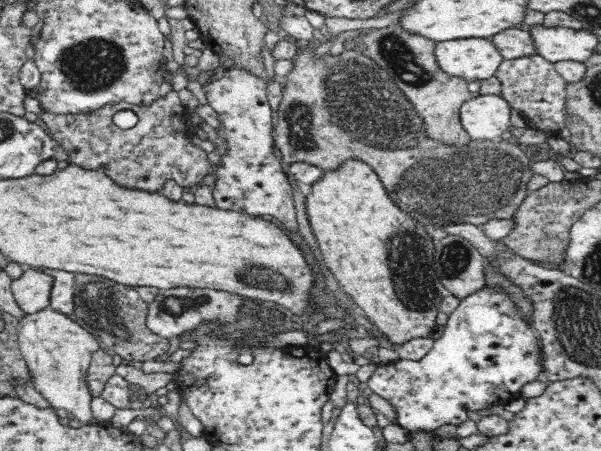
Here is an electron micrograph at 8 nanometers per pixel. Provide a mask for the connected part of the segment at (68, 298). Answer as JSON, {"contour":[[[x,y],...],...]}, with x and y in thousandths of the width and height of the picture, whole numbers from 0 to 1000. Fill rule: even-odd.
{"contour":[[[53,594],[63,599],[65,605],[77,605],[87,614],[83,681],[97,694],[116,701],[123,690],[123,650],[126,650],[123,605],[80,594]]]}

